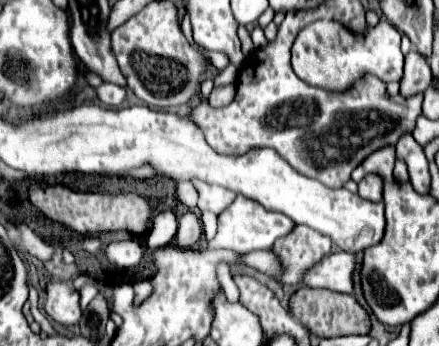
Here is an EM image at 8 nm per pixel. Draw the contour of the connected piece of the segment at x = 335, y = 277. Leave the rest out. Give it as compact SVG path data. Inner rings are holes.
M336 252L322 258L304 278L304 284L310 288L330 288L334 292L354 292L354 270L356 258L348 252Z

